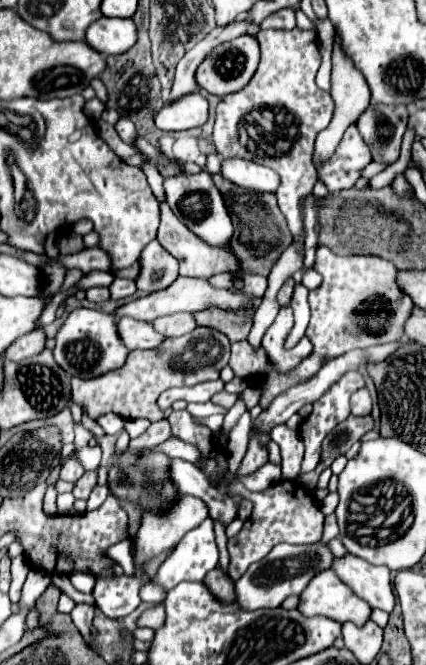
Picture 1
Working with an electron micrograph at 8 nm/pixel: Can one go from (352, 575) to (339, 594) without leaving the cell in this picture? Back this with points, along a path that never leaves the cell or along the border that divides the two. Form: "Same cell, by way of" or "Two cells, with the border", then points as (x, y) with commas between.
Two cells, with the border (331, 569), (334, 570), (342, 582), (346, 583), (347, 587), (351, 588), (351, 591), (354, 591), (356, 596), (368, 602), (373, 609)

